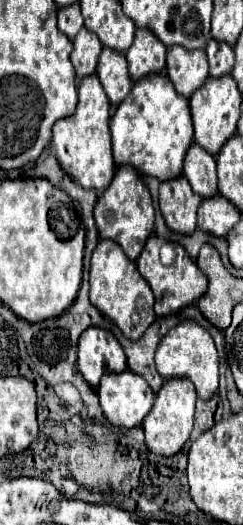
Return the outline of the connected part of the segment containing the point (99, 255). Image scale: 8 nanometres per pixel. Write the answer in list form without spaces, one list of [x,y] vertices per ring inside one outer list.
[[[99,240],[97,248],[93,250],[89,284],[91,284],[89,290],[91,304],[99,312],[109,316],[129,340],[139,340],[143,332],[149,328],[149,324],[155,320],[153,292],[139,274],[139,270],[135,268],[135,262],[123,254],[123,250],[119,248],[119,244],[115,244],[115,240]]]

